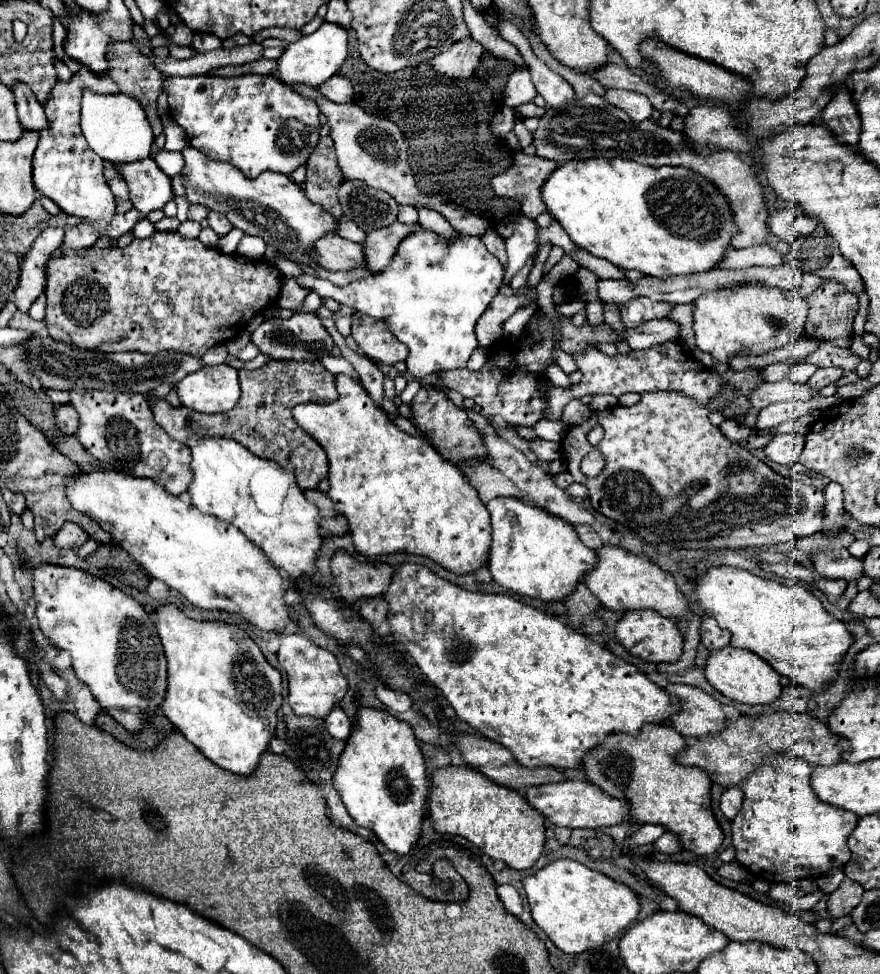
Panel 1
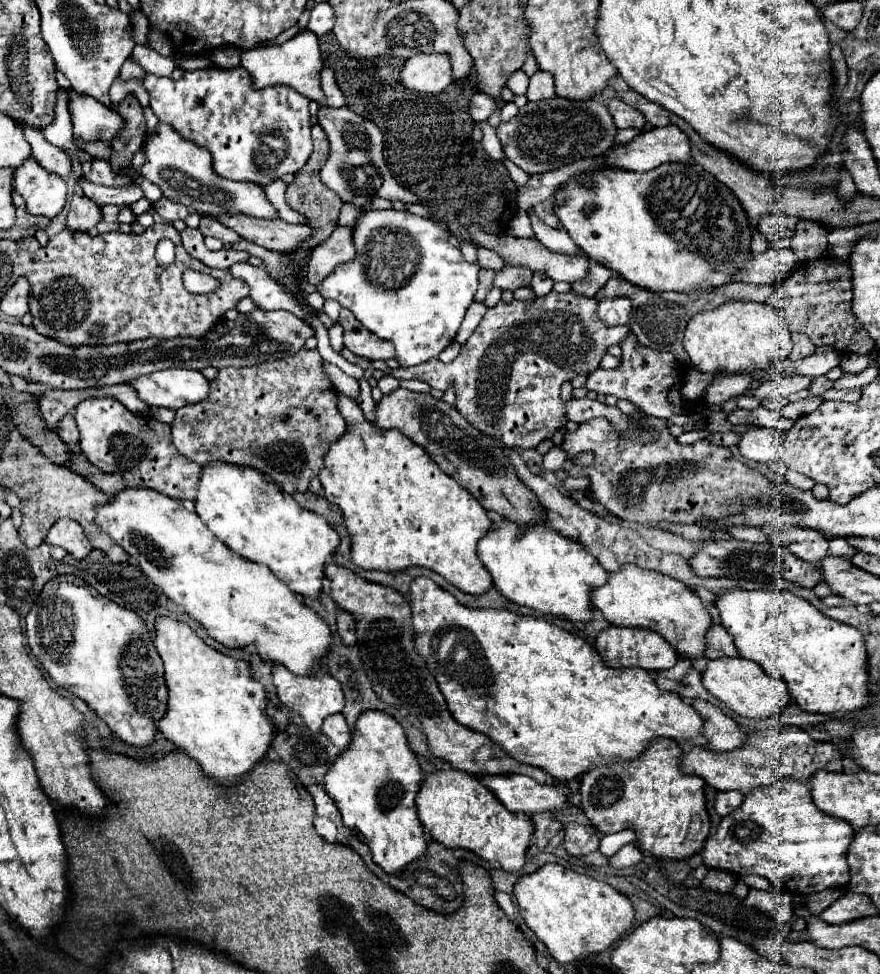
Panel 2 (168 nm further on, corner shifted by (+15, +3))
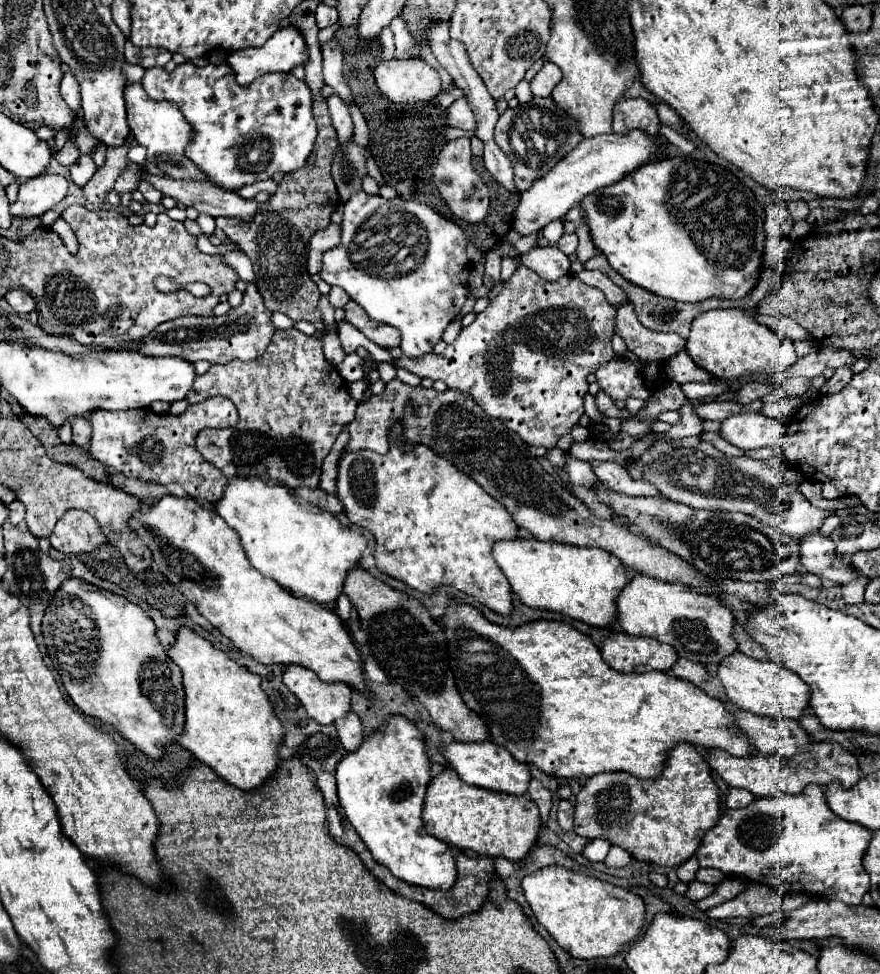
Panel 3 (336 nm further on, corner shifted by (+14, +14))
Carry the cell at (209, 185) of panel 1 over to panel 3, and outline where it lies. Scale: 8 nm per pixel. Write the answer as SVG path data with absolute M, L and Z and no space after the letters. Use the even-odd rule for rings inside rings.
M126 82L124 90L126 112L128 112L128 126L134 140L140 146L148 148L148 160L156 162L158 168L170 178L198 178L206 180L206 176L184 156L186 142L190 142L190 124L182 118L178 106L168 100L154 100L146 94L140 82Z

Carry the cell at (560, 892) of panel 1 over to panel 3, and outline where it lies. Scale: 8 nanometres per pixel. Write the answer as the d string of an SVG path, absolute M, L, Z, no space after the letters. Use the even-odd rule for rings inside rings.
M566 868L538 870L524 878L522 890L536 920L572 958L608 958L638 940L646 924L644 900L630 890L588 878Z

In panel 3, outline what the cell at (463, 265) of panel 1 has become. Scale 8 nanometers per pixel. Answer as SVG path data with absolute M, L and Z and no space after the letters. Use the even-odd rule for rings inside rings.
M364 190L350 196L344 204L342 216L342 240L336 248L326 250L322 256L320 278L330 286L340 286L346 294L358 302L370 318L390 324L402 332L402 352L418 358L428 354L436 342L442 340L444 328L456 318L466 302L470 260L466 256L466 236L452 220L442 218L426 204L414 200L386 200Z

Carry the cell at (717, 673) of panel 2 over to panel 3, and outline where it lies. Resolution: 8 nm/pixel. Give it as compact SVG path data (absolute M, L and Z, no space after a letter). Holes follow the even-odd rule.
M734 654L718 668L718 678L722 680L730 702L744 712L754 712L766 718L800 718L810 702L810 686L792 670L780 662L754 660L744 654Z

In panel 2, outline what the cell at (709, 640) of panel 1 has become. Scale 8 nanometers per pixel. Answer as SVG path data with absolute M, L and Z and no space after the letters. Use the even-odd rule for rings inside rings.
M711 625L711 629L705 633L705 657L717 659L717 657L737 657L737 649L733 647L731 635L721 625Z

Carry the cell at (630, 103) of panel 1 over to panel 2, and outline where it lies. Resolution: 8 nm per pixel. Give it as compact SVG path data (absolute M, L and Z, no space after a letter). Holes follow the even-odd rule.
M619 97L609 99L607 107L609 107L609 113L611 113L611 117L613 117L613 121L615 121L615 125L619 129L625 129L625 127L639 127L639 129L643 129L645 123L647 123L645 117L637 109L633 109L633 105L625 103Z

